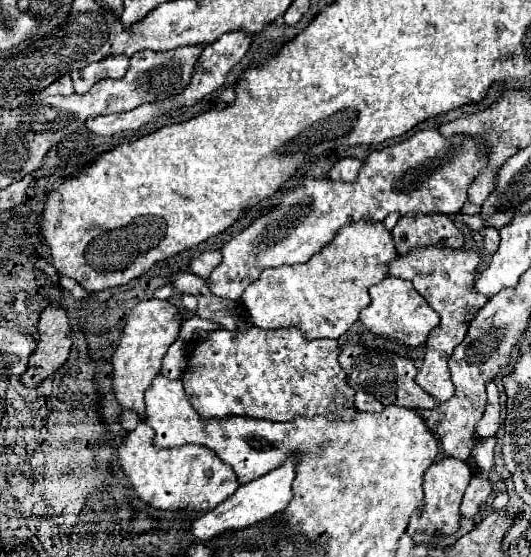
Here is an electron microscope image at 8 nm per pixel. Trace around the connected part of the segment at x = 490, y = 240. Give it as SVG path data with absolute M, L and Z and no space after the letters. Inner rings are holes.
M495 228L485 230L485 242L483 242L483 252L487 256L493 256L493 252L499 248L499 232Z

